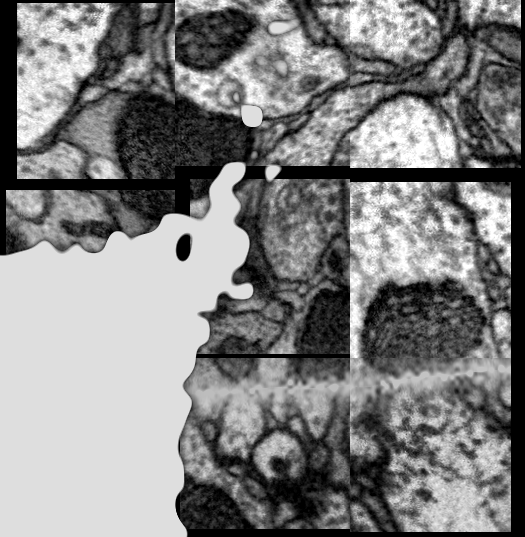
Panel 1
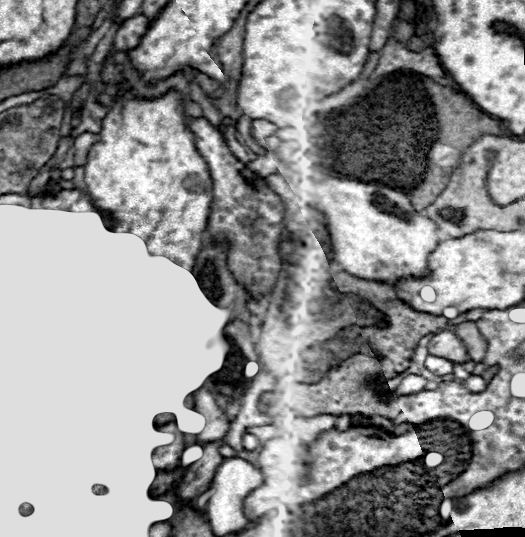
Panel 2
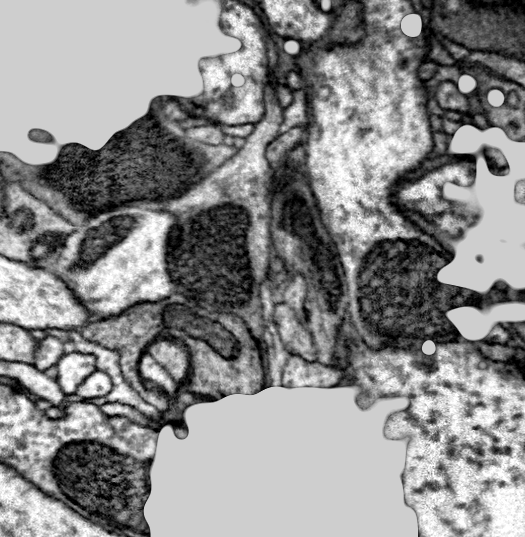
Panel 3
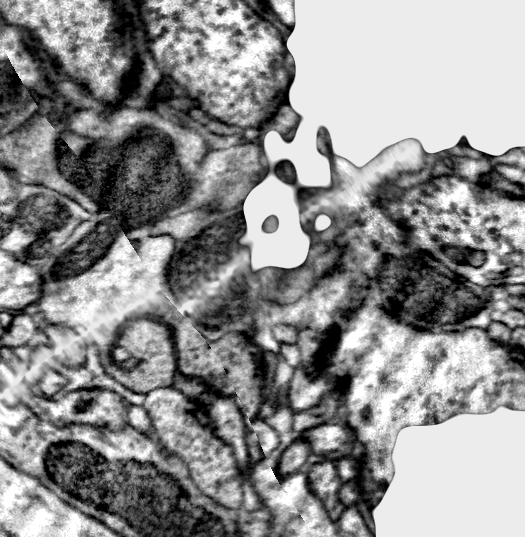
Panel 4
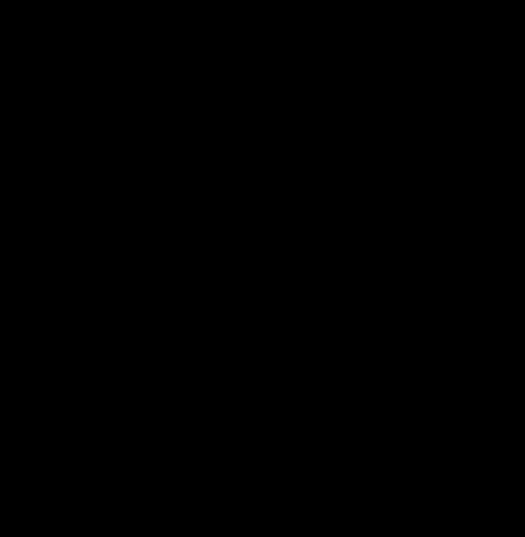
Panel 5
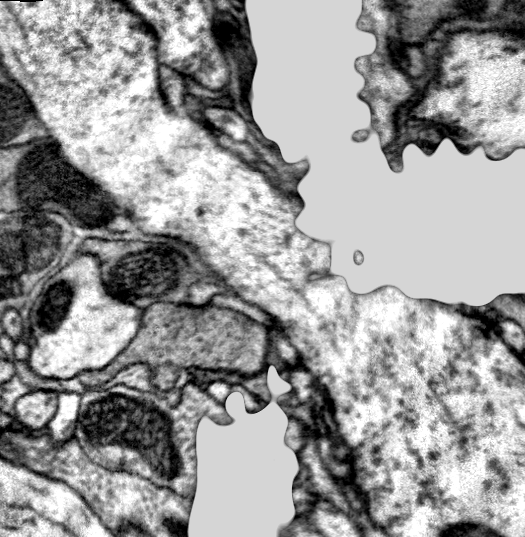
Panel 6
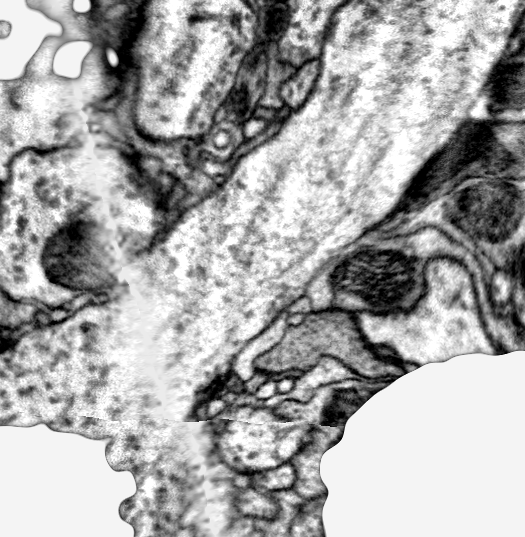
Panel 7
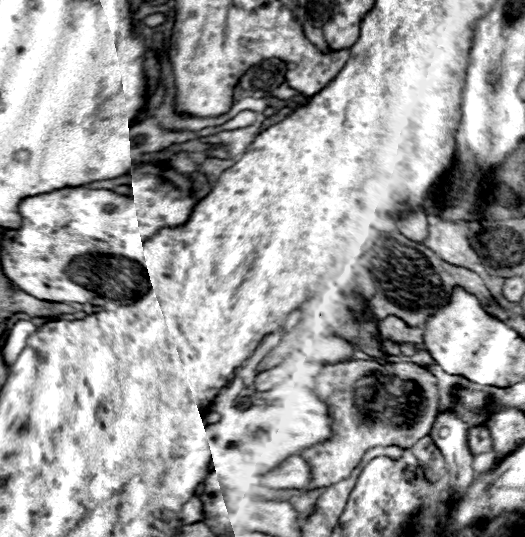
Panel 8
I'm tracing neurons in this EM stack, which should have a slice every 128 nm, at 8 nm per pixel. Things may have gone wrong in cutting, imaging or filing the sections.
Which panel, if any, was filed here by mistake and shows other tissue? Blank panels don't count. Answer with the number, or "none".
none

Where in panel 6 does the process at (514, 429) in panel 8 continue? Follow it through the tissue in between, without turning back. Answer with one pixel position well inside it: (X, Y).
(33, 411)

